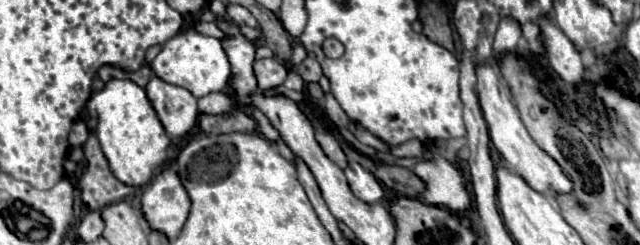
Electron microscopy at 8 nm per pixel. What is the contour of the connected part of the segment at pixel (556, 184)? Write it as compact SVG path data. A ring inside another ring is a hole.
M477 64L475 74L477 74L477 98L479 98L479 106L487 122L487 128L489 128L491 142L495 144L495 148L499 150L507 166L511 166L519 176L523 176L527 184L535 188L537 192L543 192L553 198L557 192L571 192L571 180L565 176L561 166L531 140L527 128L519 120L519 112L509 96L507 86L501 82L497 72L489 64Z

